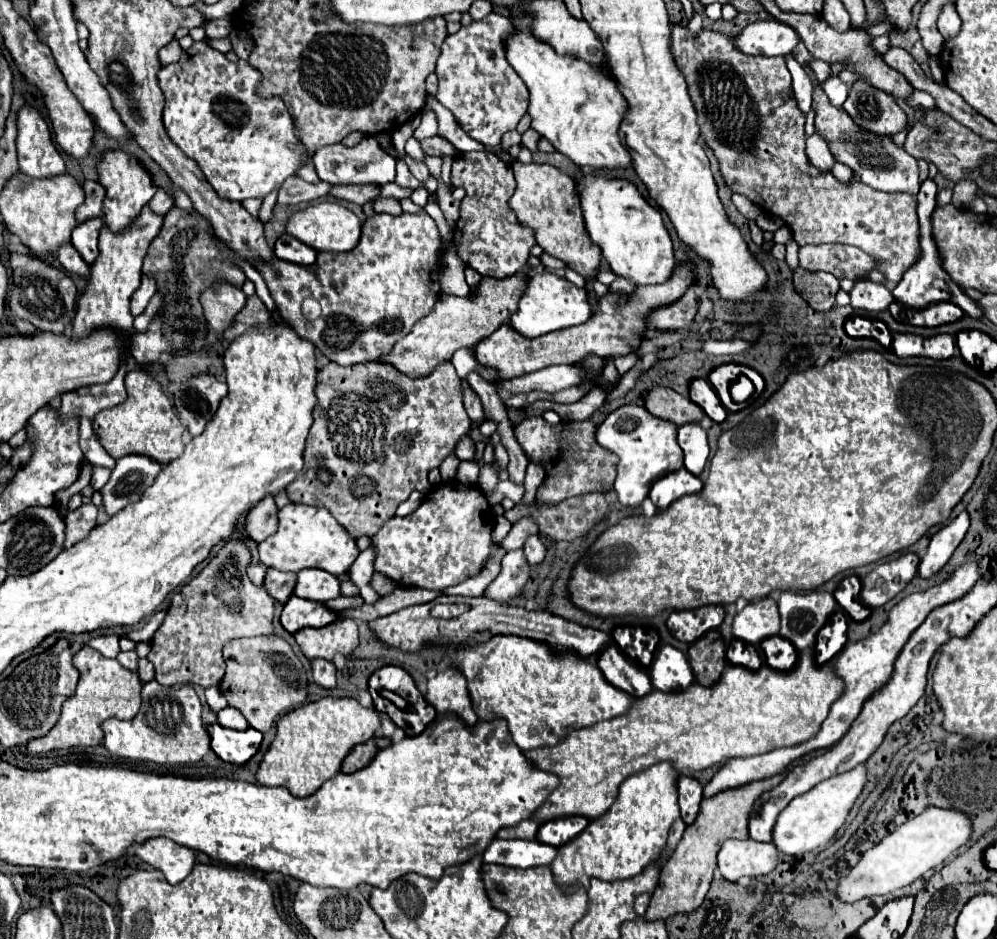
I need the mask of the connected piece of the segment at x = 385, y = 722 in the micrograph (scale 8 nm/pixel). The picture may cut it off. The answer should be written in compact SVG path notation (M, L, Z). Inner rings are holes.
M380 715L380 721L382 721L382 725L380 725L380 729L378 729L374 735L376 735L376 737L392 737L396 725L390 721L388 715Z

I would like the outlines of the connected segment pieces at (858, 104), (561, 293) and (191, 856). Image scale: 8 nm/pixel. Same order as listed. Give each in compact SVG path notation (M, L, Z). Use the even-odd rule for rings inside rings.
M856 81L842 105L844 111L866 131L876 135L896 135L908 127L906 113L898 107L896 99L868 81Z
M526 267L522 273L528 281L526 281L524 293L518 303L518 311L510 317L510 327L514 331L518 331L520 335L534 339L534 337L546 335L556 329L580 325L580 323L588 321L588 317L592 315L592 309L590 309L588 297L586 297L586 289L578 289L564 277L558 277L558 275L544 271L544 269Z
M150 839L148 843L142 843L142 845L136 845L132 847L132 851L148 865L152 865L154 869L162 871L166 881L170 885L176 885L180 883L182 879L186 879L192 871L192 867L196 865L196 851L188 851L188 847L176 847L176 843L172 843L170 839Z

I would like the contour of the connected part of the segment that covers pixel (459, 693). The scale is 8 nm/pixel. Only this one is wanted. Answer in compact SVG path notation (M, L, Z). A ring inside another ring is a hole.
M450 667L438 671L438 675L428 681L428 691L424 697L436 709L438 715L456 713L470 727L478 723L478 717L472 711L472 703L468 697L466 679Z

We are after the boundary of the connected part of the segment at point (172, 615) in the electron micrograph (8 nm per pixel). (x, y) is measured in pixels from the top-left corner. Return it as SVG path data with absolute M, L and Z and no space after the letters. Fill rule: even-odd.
M228 541L200 575L174 595L164 623L150 641L150 653L146 657L154 665L160 685L188 683L204 689L220 685L226 669L222 647L228 639L274 635L274 599L264 589L252 585L246 575L248 563L250 551L246 545L242 541Z

